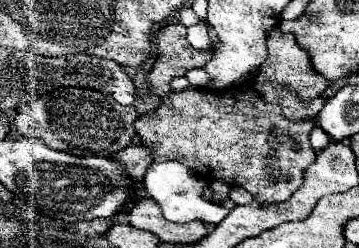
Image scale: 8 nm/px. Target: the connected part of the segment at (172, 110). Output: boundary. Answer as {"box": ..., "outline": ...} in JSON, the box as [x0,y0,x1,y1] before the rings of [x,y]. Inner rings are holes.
{"box":[135,26,329,204],"outline":[[[273,26],[267,32],[267,60],[259,66],[257,74],[237,84],[237,88],[227,90],[201,90],[189,88],[187,92],[179,92],[179,96],[171,96],[167,104],[157,106],[153,112],[147,112],[135,120],[135,132],[141,138],[141,144],[151,152],[153,162],[169,162],[177,160],[193,170],[197,176],[203,176],[205,182],[221,180],[229,186],[243,186],[249,190],[257,204],[281,204],[285,202],[303,182],[303,172],[309,164],[315,162],[315,150],[309,144],[309,132],[315,126],[315,118],[305,118],[293,122],[283,116],[283,106],[279,104],[279,94],[287,88],[297,96],[299,102],[309,104],[313,98],[321,96],[329,82],[319,76],[309,62],[307,52],[303,52],[293,34],[281,32]]]}

